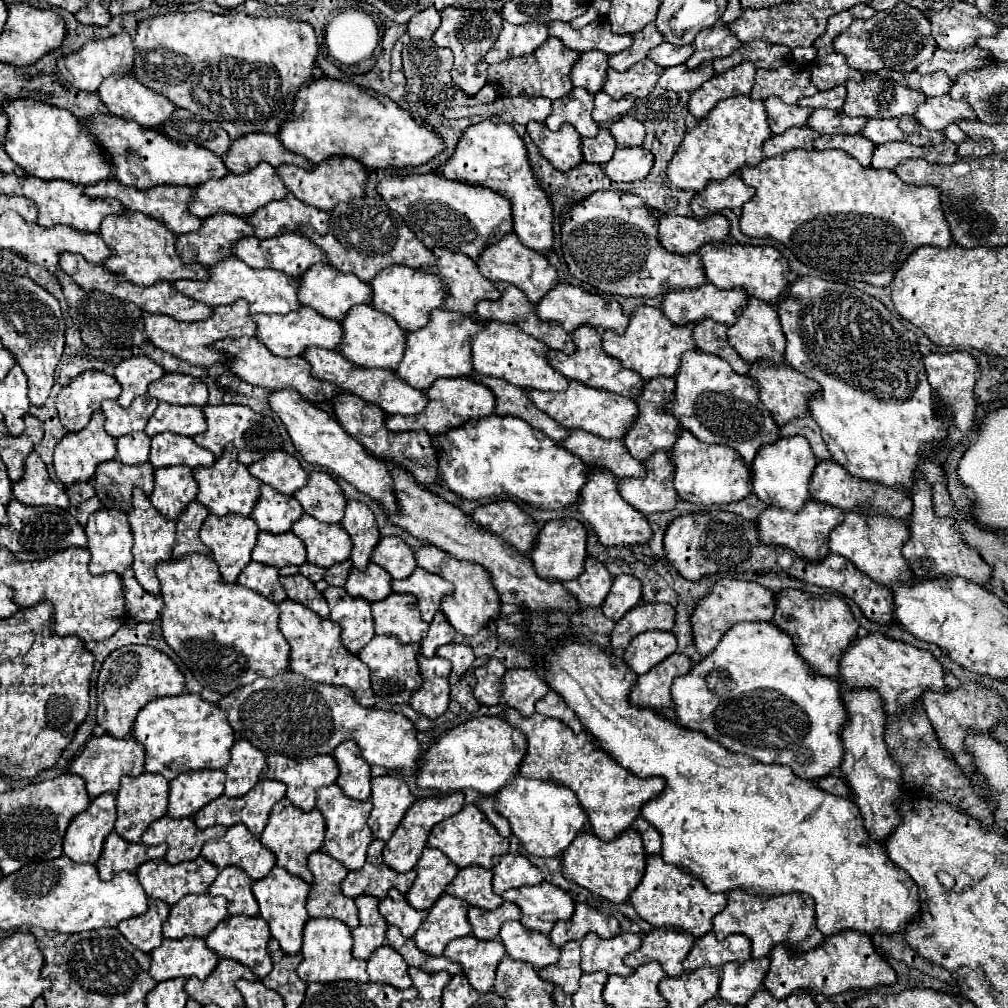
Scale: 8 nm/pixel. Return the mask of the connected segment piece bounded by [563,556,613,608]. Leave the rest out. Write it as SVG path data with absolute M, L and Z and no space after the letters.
M591 556L585 560L585 572L579 578L575 578L571 582L563 582L563 586L573 596L577 596L579 604L585 608L601 606L605 596L611 590L611 584L613 584L613 578L607 572L607 568Z

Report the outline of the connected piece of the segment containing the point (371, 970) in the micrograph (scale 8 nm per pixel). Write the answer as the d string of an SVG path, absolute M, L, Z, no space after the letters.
M379 946L367 960L367 974L371 982L391 984L395 988L409 988L411 978L407 974L407 964L401 960L399 952L391 946Z

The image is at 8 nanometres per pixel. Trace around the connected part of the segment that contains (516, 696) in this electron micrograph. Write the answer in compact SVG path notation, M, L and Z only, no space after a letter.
M515 668L507 670L503 678L503 696L501 702L509 708L519 710L523 716L535 712L535 702L545 696L549 686L541 680L533 668Z

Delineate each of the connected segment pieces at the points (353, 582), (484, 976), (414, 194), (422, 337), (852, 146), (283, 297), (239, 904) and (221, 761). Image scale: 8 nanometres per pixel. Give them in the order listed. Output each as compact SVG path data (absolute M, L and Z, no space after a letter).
M369 562L363 572L357 568L351 568L345 590L351 596L359 596L369 602L377 602L391 594L391 576L381 566Z
M463 936L451 940L443 954L461 964L463 974L477 992L489 992L493 988L495 970L507 952L499 940L477 940L475 936Z
M415 174L387 176L377 190L429 250L447 248L477 260L487 246L511 232L511 204L507 204L505 196L483 186L447 180L441 174Z
M433 310L429 324L417 332L407 334L405 356L397 368L397 376L413 388L427 390L439 378L459 378L473 372L471 362L471 338L483 330L483 324L471 320L469 314Z
M841 134L841 136L819 136L815 140L817 150L845 150L853 158L859 160L861 166L871 166L873 144L871 140L863 138L861 134Z
M229 256L221 264L209 268L211 278L207 282L201 280L179 280L175 282L175 288L193 300L201 300L209 306L223 306L223 304L233 304L239 298L245 298L251 304L251 312L263 312L263 314L287 314L293 310L301 308L301 302L297 298L299 292L299 280L293 276L287 276L279 270L255 270L249 268L245 262L241 262L237 256Z
M223 868L215 882L209 888L211 896L225 896L227 898L227 912L229 914L247 914L257 916L257 900L251 892L251 878L239 868Z
M189 692L155 698L143 706L133 724L131 738L145 748L145 772L161 774L169 782L187 770L223 770L231 760L229 750L235 742L235 734L227 722L227 712L215 708L215 704L203 700L199 694Z

